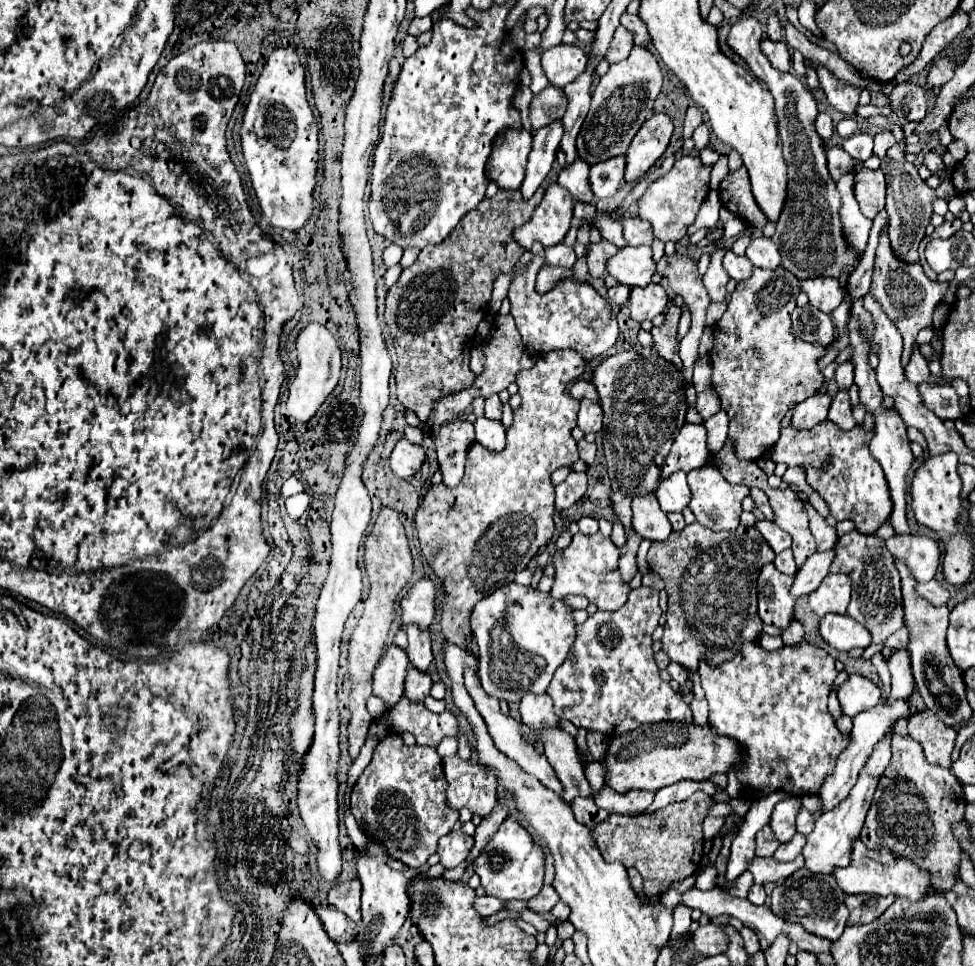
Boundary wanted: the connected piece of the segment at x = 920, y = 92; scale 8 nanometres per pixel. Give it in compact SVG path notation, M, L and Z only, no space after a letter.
M896 84L894 90L888 94L890 100L890 110L898 116L904 118L908 122L920 122L926 116L926 108L928 108L928 92L924 90L924 86L918 84Z

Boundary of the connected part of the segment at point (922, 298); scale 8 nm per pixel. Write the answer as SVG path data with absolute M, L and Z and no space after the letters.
M880 234L880 246L876 252L876 266L874 266L874 276L872 276L872 288L870 292L874 298L882 304L886 310L888 318L898 326L902 338L904 338L904 350L902 350L902 362L908 364L910 356L914 352L916 344L916 334L922 328L931 328L936 334L933 325L933 312L938 302L942 302L946 294L948 284L946 282L932 282L924 272L920 264L904 264L900 262L888 244L888 234Z

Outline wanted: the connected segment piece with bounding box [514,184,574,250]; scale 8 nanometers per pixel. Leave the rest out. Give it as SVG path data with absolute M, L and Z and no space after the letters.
M552 184L542 204L536 208L532 220L522 228L514 230L514 240L526 250L532 248L534 242L540 242L544 248L556 246L564 240L566 232L572 224L572 196L558 184Z

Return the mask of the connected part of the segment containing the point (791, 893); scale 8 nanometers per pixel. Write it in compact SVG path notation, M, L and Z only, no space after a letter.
M800 868L796 874L786 878L784 882L776 884L776 888L772 890L770 908L774 910L776 916L780 916L788 922L800 924L806 932L834 942L842 936L842 930L848 924L848 908L844 906L844 898L846 896L838 888L834 876L830 876L830 874L820 876L820 874L812 874L806 868Z

